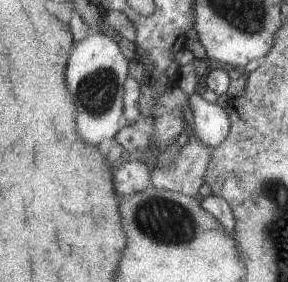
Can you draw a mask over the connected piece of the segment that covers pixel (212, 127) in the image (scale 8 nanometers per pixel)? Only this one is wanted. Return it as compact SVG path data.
M197 93L187 95L190 109L194 113L192 131L197 139L215 149L231 131L231 108L210 103Z

